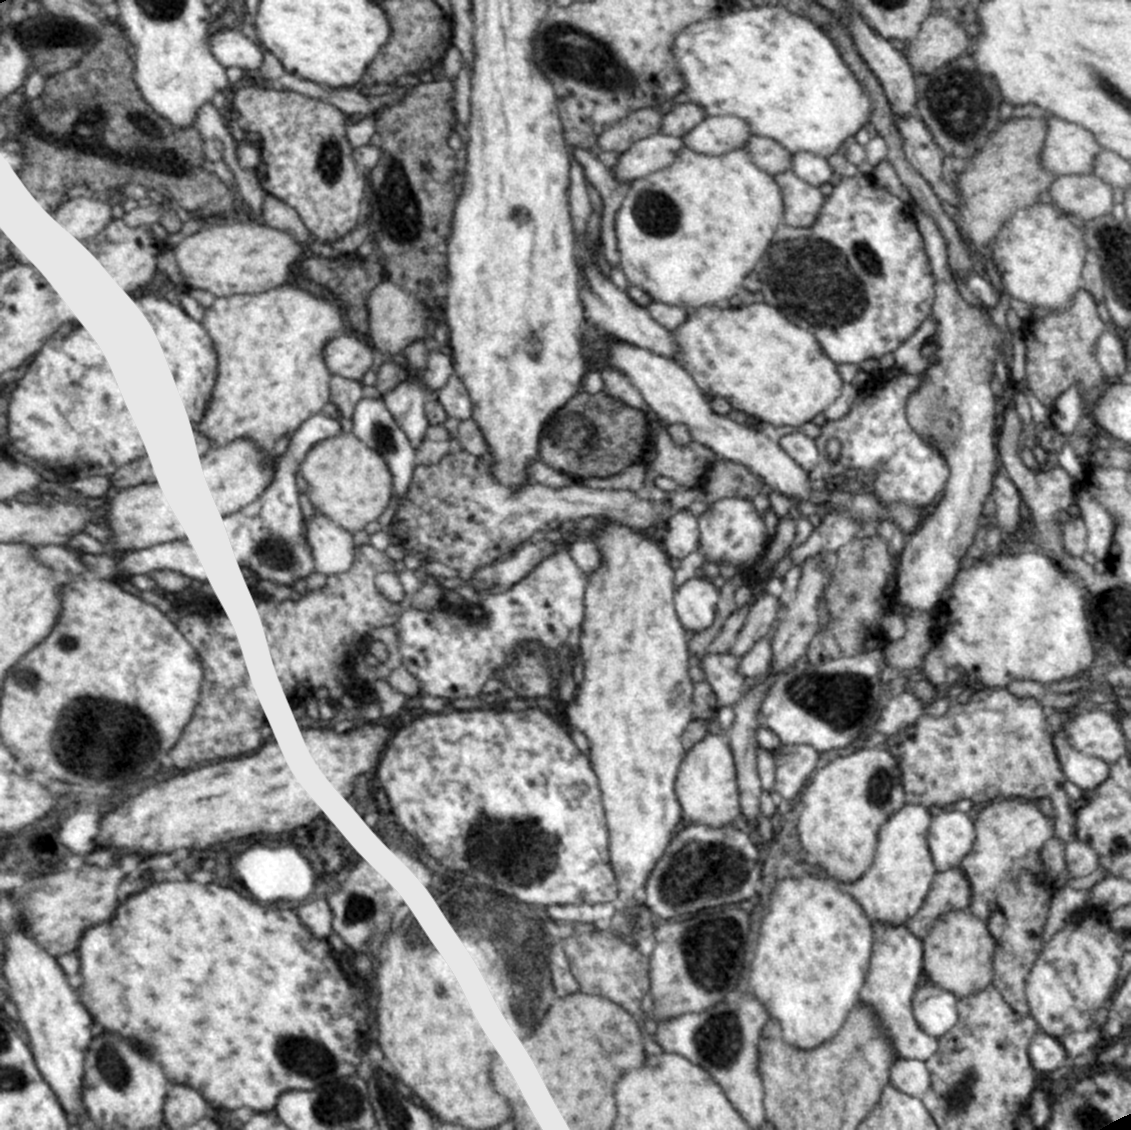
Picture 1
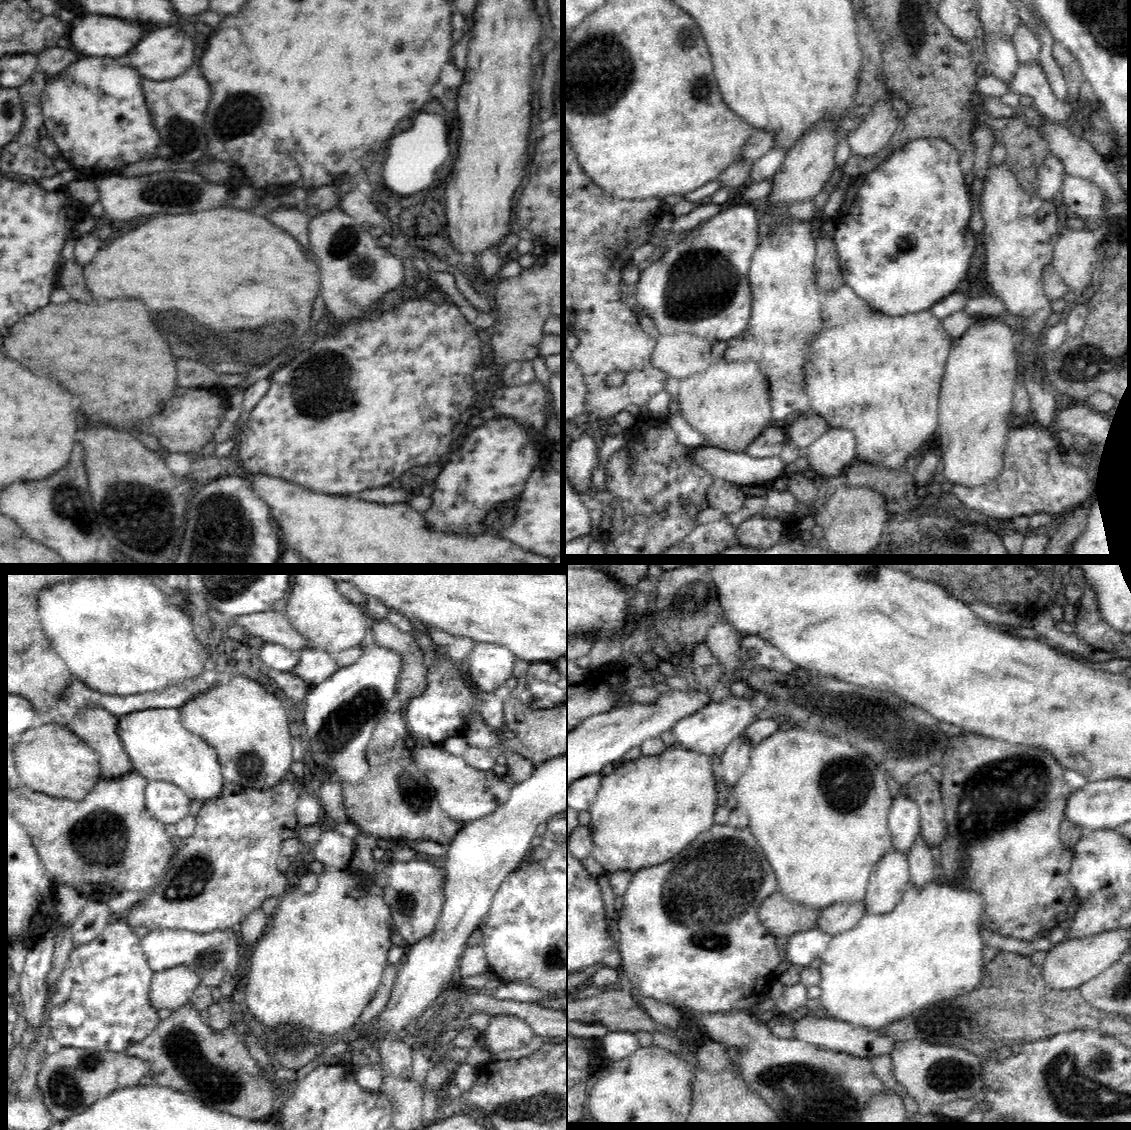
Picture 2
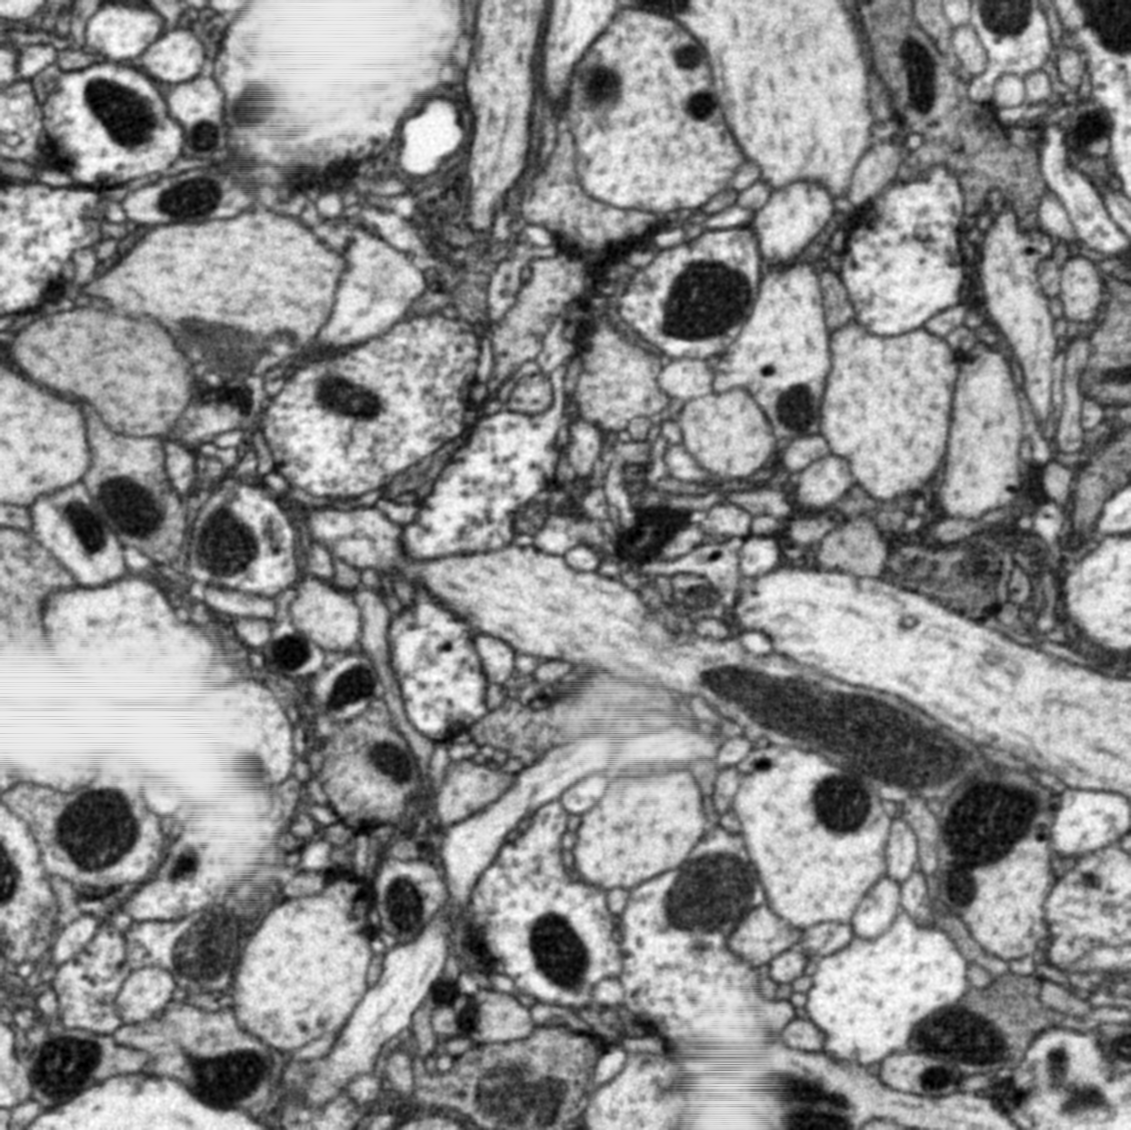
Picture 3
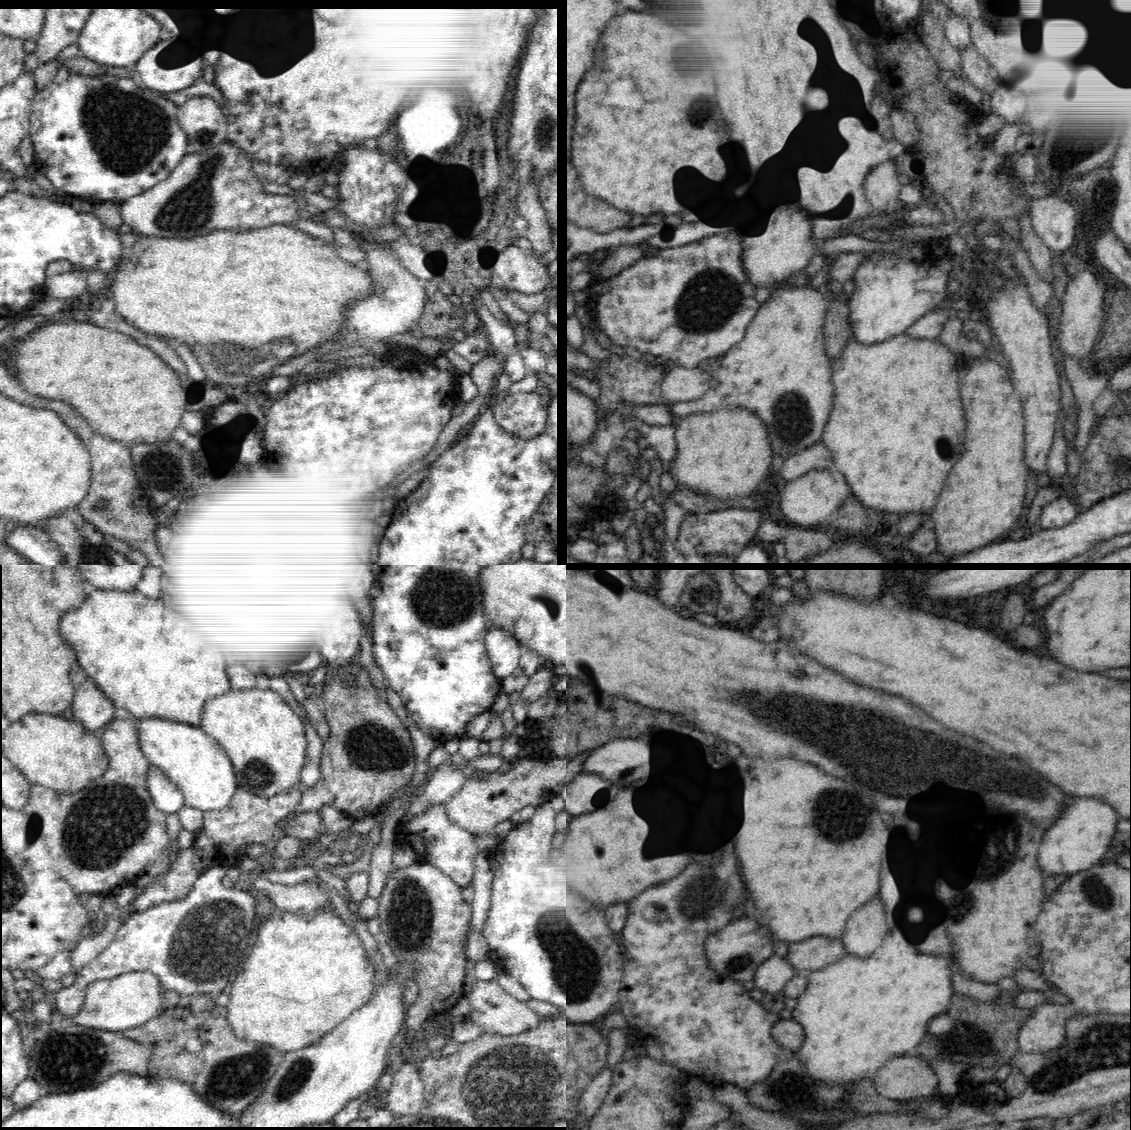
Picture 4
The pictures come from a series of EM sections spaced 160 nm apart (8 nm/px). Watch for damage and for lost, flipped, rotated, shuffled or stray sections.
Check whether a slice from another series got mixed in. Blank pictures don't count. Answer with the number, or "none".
none

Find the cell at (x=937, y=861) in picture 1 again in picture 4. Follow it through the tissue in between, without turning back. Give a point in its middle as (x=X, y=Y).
(x=167, y=797)

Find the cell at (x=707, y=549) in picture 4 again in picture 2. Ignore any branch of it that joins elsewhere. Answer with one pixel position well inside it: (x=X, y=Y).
(x=724, y=496)

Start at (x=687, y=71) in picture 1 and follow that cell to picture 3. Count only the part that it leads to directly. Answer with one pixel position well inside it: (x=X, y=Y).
(x=867, y=1000)

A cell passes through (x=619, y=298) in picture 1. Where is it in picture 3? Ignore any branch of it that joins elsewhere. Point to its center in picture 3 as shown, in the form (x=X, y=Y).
(x=673, y=745)

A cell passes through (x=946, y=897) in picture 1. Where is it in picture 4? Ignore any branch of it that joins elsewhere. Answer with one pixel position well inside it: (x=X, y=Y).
(x=92, y=707)

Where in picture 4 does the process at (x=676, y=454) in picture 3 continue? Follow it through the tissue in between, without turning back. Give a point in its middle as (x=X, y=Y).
(x=662, y=439)

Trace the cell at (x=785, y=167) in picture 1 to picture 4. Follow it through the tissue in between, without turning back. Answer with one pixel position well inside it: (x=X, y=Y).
(x=806, y=956)

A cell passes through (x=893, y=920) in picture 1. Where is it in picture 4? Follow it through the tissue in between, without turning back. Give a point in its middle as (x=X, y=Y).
(x=197, y=762)

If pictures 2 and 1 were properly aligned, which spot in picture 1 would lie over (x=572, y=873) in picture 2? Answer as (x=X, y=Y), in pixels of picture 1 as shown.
(x=869, y=417)

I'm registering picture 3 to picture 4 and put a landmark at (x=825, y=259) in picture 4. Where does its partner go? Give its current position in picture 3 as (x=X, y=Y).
(x=824, y=261)

